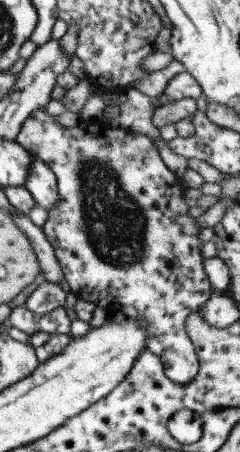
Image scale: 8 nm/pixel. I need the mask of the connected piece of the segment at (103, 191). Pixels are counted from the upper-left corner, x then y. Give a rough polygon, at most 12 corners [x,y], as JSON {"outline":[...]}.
{"outline":[[147,135],[17,142],[56,176],[42,231],[71,292],[141,321],[191,382],[216,292],[183,181]]}

